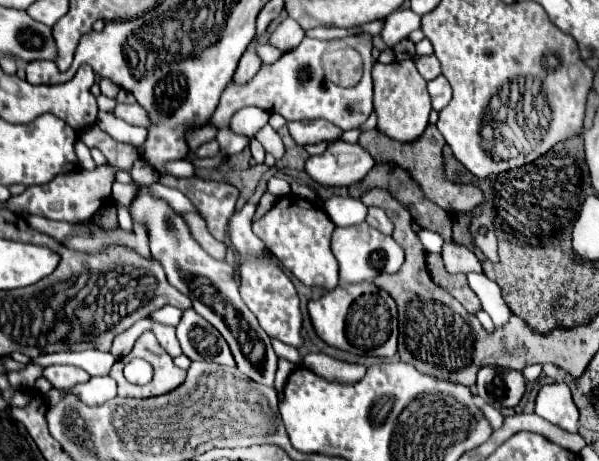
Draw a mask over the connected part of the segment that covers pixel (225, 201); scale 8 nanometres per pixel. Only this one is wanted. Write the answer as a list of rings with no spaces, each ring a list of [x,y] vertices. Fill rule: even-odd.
[[[165,176],[159,180],[169,188],[177,188],[183,192],[201,212],[207,222],[209,232],[217,240],[225,240],[227,220],[235,212],[235,202],[239,198],[239,190],[233,184],[203,180],[203,178],[175,178]]]

